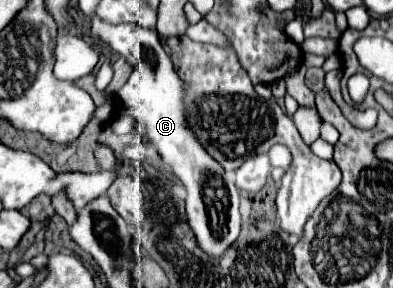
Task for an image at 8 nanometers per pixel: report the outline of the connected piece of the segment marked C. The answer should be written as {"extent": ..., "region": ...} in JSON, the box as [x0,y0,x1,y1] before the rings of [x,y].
{"extent":[93,16,241,256],"region":[[[93,16],[93,32],[109,44],[109,48],[135,68],[129,82],[123,86],[123,112],[133,116],[145,140],[155,146],[161,160],[171,168],[171,172],[179,178],[179,182],[187,190],[187,222],[191,230],[195,230],[199,248],[203,248],[211,256],[223,254],[231,242],[239,236],[241,230],[241,214],[239,214],[239,190],[235,182],[211,154],[203,148],[195,132],[187,122],[187,106],[185,106],[185,82],[173,68],[169,54],[163,50],[159,42],[159,34],[155,30],[143,30],[135,24],[117,24],[107,26]]]}

